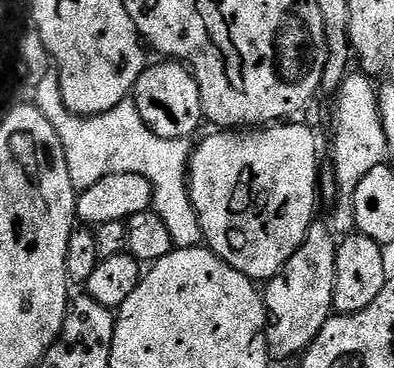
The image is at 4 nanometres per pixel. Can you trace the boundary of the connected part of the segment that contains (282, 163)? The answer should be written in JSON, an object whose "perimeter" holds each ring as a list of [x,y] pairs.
{"perimeter":[[[273,123],[268,127],[253,127],[248,131],[213,131],[210,137],[196,142],[193,156],[189,158],[189,194],[193,200],[195,211],[199,215],[201,235],[204,244],[212,249],[213,254],[225,261],[235,271],[257,283],[265,283],[276,277],[285,264],[295,255],[297,249],[304,243],[308,229],[315,220],[317,205],[319,206],[319,160],[317,161],[317,137],[305,125],[297,123]]]}

